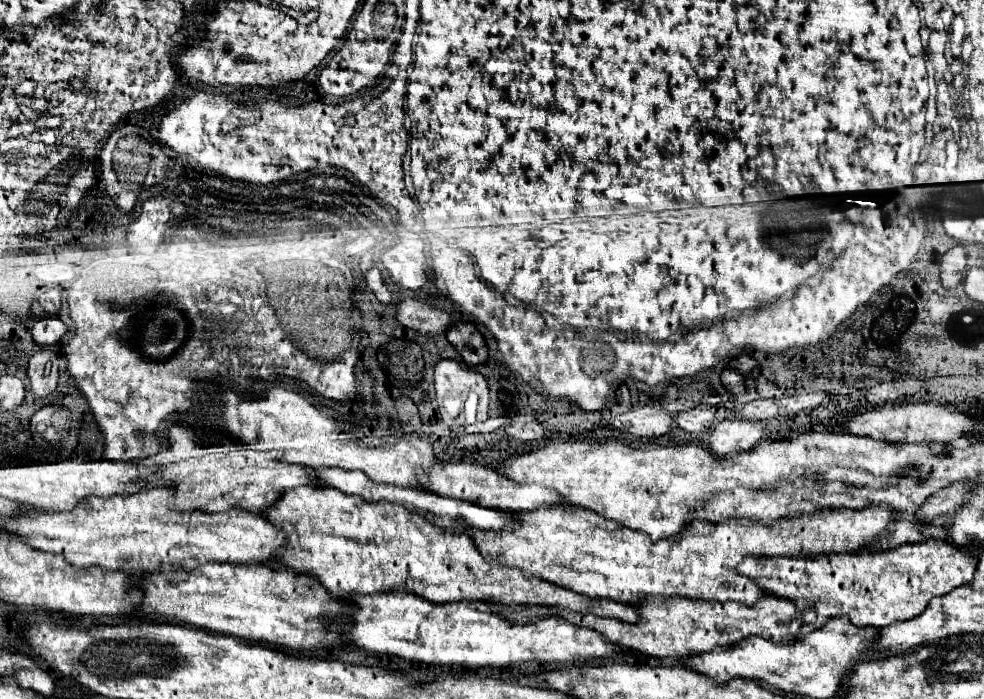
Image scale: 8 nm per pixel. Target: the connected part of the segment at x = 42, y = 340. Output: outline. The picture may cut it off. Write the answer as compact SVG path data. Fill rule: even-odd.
M40 318L34 328L32 328L32 336L34 336L34 342L38 346L56 346L62 336L66 334L66 324L60 320L60 318Z

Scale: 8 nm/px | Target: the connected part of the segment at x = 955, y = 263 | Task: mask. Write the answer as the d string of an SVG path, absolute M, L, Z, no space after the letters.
M954 246L940 260L942 286L956 288L964 276L966 276L966 250L962 246Z

